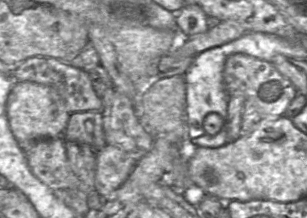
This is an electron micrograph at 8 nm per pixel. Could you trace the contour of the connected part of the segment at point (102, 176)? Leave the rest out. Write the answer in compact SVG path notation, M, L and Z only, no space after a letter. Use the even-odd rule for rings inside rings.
M106 145L96 153L95 190L106 200L124 184L141 158L116 146Z

